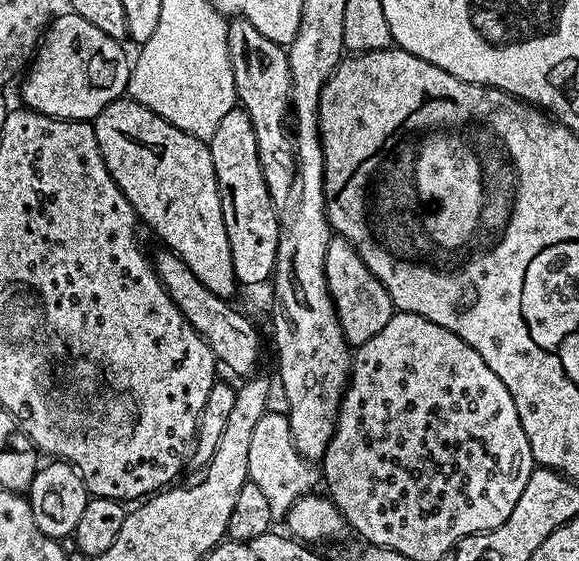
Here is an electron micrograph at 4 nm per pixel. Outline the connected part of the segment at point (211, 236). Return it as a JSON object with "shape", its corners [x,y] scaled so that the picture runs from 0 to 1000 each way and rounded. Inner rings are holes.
{"shape":[[[218,169],[206,171],[199,180],[187,184],[185,189],[161,214],[164,239],[168,241],[168,262],[174,269],[174,276],[181,283],[181,298],[195,312],[195,319],[202,326],[202,333],[216,348],[216,355],[223,355],[223,362],[230,369],[235,389],[242,396],[247,394],[276,422],[280,435],[290,444],[297,444],[311,462],[326,476],[326,483],[333,483],[333,490],[340,490],[340,497],[347,506],[368,519],[368,526],[387,533],[404,531],[406,515],[409,517],[409,503],[406,485],[402,483],[402,447],[396,447],[396,419],[389,412],[389,383],[382,376],[382,348],[378,346],[378,328],[375,326],[375,312],[368,305],[368,276],[364,275],[364,260],[359,253],[342,251],[333,241],[326,241],[320,234],[313,234],[306,226],[299,226],[299,219],[292,219],[285,212],[278,212],[278,205],[271,205],[264,198],[257,198],[257,191],[250,191],[244,184],[226,178]]]}

